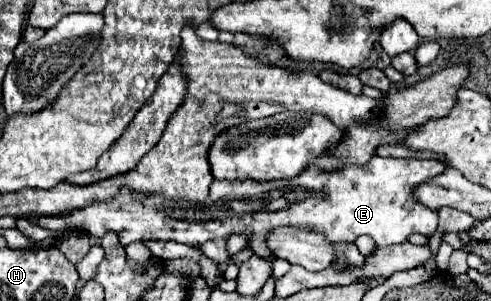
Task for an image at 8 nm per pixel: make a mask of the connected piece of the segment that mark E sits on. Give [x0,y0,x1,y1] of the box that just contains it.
[39,157,445,259]

